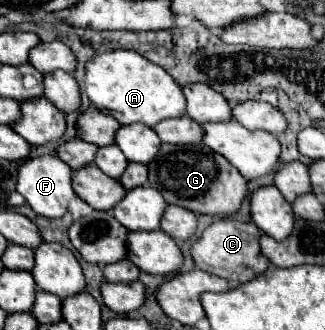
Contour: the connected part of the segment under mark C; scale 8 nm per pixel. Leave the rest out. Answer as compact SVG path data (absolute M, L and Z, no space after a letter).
M222 218L212 222L202 232L202 236L192 244L190 254L200 270L216 274L232 284L242 284L266 272L268 268L268 258L260 254L258 240L260 240L260 230L256 228L254 222L238 222L234 218Z

